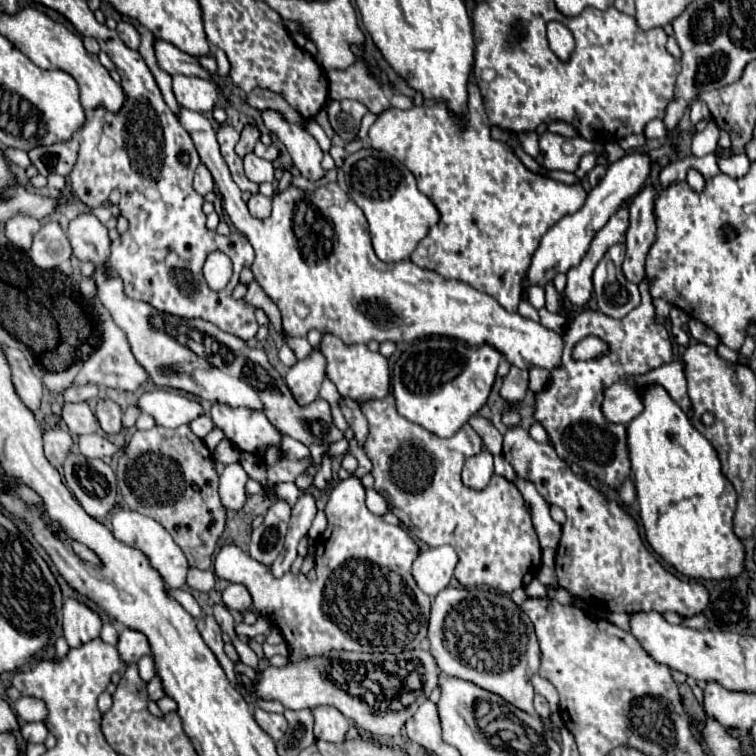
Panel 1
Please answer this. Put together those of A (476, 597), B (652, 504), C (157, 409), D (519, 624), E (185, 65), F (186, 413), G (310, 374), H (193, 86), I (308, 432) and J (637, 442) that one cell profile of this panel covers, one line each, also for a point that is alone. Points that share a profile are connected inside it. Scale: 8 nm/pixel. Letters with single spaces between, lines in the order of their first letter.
A D
B J
C F
E
G
H
I

